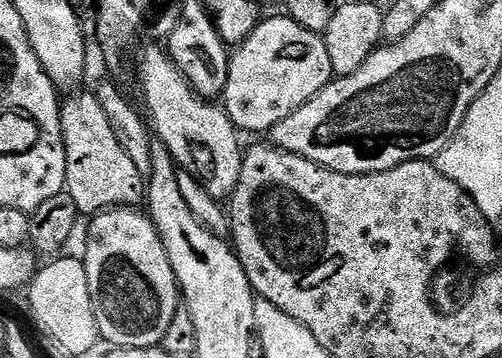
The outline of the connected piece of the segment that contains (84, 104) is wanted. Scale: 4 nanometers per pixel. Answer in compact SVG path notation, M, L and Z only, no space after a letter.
M85 90L70 94L73 96L61 104L61 128L67 153L64 194L75 201L78 212L86 217L114 207L136 208L140 204L137 202L140 199L142 202L147 195L146 176L135 169L135 161L131 161L123 145L119 145L119 137L115 137L115 129L111 129L111 121L107 121L107 113L103 113L96 94Z

